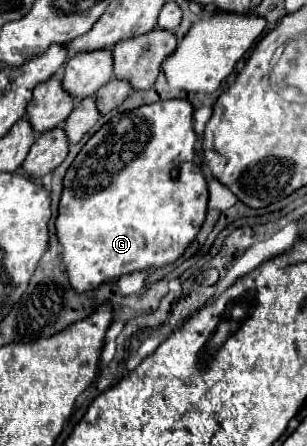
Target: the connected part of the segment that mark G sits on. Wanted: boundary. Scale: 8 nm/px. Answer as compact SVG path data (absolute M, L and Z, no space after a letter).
M170 99L170 101L150 103L150 105L138 107L134 111L116 113L106 125L102 125L88 139L88 143L82 147L82 151L72 161L72 165L66 171L66 177L64 177L64 191L62 191L62 197L60 197L58 217L56 217L54 225L56 225L56 237L62 245L62 263L64 263L64 269L68 273L68 281L74 287L76 293L98 289L102 283L114 281L114 279L118 279L122 275L128 275L128 273L136 273L136 271L144 271L144 269L162 269L162 267L174 263L178 257L182 257L186 247L196 239L196 235L198 235L198 231L204 223L206 209L208 209L208 187L206 187L206 177L200 171L196 171L196 163L194 163L196 133L192 129L192 111L194 109L188 101Z

